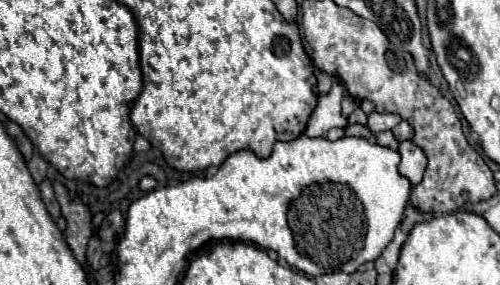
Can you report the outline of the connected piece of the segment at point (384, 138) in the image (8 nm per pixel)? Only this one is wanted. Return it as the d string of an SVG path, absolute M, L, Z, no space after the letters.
M379 131L379 133L375 133L375 139L377 139L379 145L389 147L389 149L393 149L393 151L399 147L399 141L393 137L391 131Z

